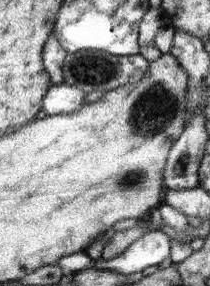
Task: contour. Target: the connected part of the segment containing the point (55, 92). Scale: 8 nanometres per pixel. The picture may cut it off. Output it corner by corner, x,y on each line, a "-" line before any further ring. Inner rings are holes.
64,82
57,85
52,83
43,99
44,112
47,116
74,112
87,103
84,96
85,92
79,88

